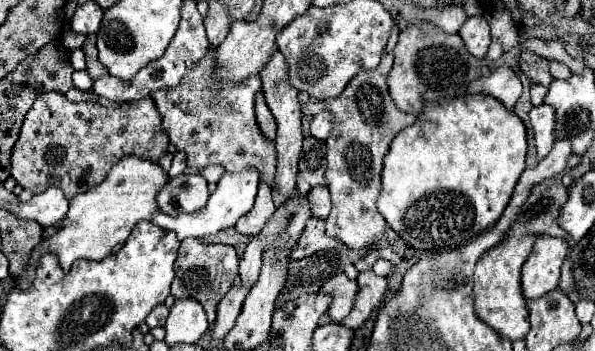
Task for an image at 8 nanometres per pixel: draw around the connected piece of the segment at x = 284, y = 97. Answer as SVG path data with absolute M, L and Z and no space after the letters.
M276 51L274 55L270 55L270 61L266 63L266 67L262 69L260 77L262 77L262 91L266 97L266 103L278 123L278 133L274 139L276 145L276 153L278 153L278 165L276 165L276 185L272 189L272 199L276 207L282 207L288 199L292 199L296 195L296 173L298 173L298 157L300 157L300 149L302 149L302 123L300 123L300 103L296 99L298 91L292 89L288 85L288 67L284 61L284 55L280 51Z

